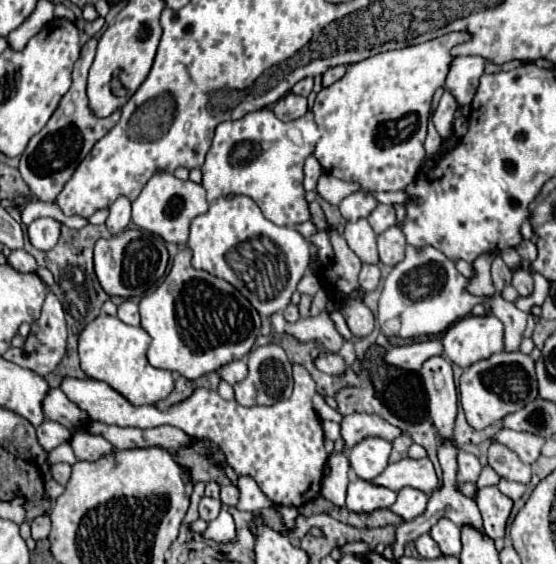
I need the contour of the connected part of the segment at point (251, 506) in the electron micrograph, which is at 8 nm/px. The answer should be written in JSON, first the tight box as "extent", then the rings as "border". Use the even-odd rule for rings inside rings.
{"extent":[236,476,272,512],"border":[[[240,476],[238,490],[240,490],[240,498],[236,504],[238,510],[254,512],[254,510],[268,510],[272,506],[270,500],[266,500],[266,496],[262,496],[262,490],[250,476]]]}

